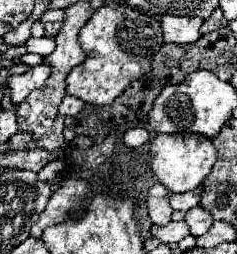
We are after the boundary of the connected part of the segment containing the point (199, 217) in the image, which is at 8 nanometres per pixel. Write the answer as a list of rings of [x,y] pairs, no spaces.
[[[193,207],[193,209],[189,209],[189,211],[185,213],[185,223],[189,225],[189,231],[191,231],[193,237],[201,237],[203,233],[209,231],[213,219],[211,219],[211,215],[209,215],[207,211],[203,211],[201,207]]]

